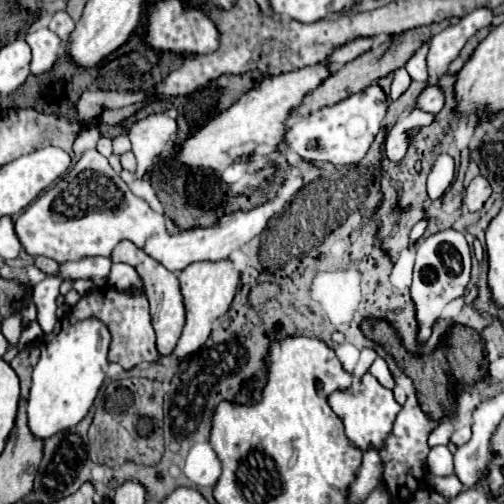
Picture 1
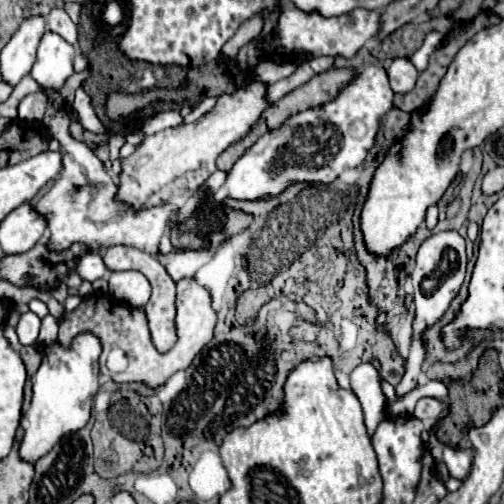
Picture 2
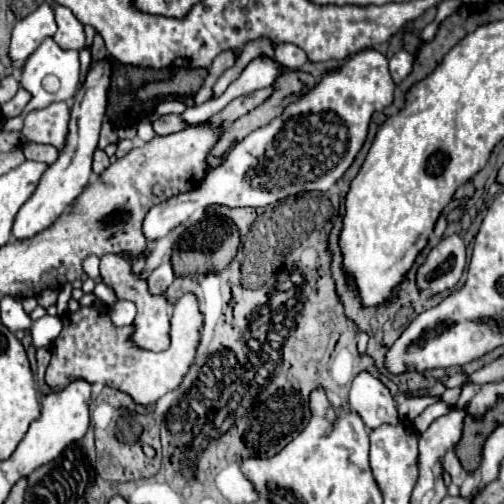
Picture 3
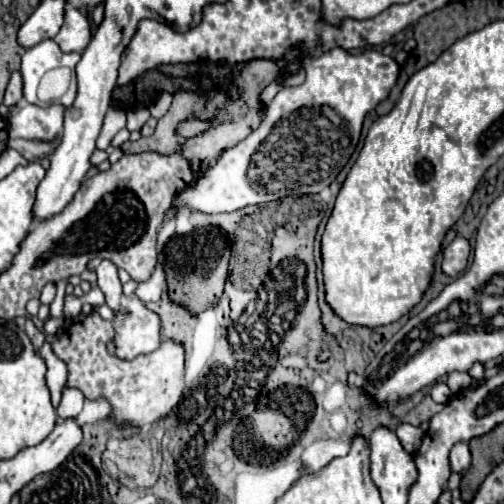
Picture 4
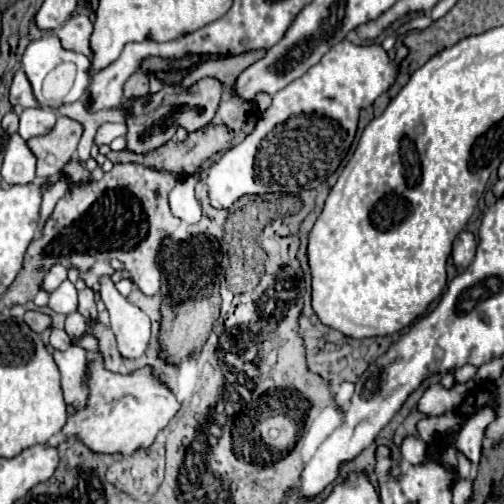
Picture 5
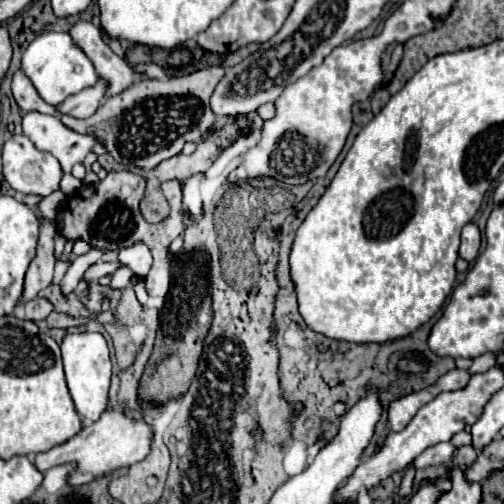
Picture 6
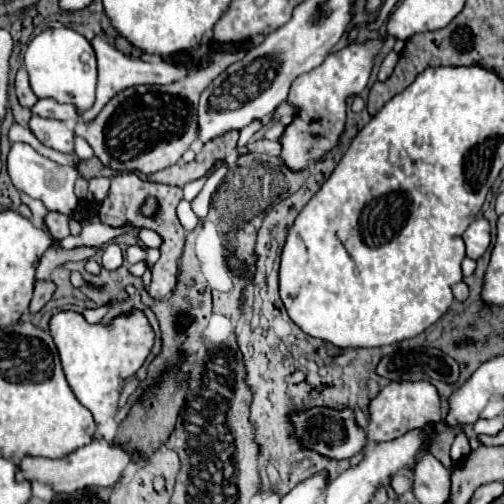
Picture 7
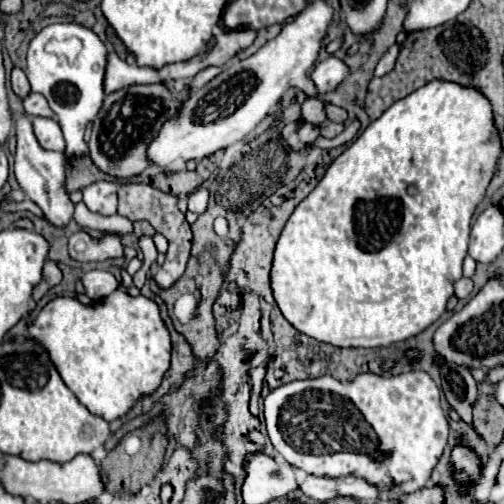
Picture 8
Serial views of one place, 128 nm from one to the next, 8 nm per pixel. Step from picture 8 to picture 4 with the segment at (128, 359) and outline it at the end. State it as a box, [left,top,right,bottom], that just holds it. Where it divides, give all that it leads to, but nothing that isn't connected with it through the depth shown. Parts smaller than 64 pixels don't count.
[40,342,68,402]

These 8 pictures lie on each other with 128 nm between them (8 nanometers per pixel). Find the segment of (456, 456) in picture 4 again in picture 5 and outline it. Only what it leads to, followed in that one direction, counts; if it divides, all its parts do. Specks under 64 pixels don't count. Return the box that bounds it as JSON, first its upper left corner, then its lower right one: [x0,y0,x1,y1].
[456,408,496,464]

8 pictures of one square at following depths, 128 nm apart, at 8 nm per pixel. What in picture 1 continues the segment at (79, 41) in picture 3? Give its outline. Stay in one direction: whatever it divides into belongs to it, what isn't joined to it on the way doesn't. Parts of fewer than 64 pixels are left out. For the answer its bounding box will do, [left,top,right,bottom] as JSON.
[50,12,74,40]

